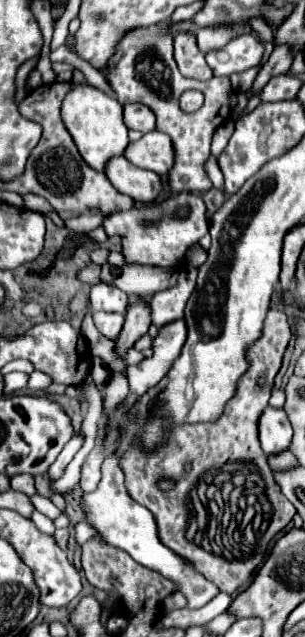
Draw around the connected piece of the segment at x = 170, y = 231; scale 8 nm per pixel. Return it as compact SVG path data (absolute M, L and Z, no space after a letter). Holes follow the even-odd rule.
M180 193L176 197L170 197L168 201L144 207L144 209L130 209L122 213L110 215L102 221L104 231L114 231L122 237L122 253L132 263L146 263L146 265L160 265L160 267L172 267L178 269L184 265L184 255L188 247L196 245L200 237L208 233L208 219L206 219L206 207L200 197L192 193ZM180 209L188 209L190 213L186 219L178 217Z

